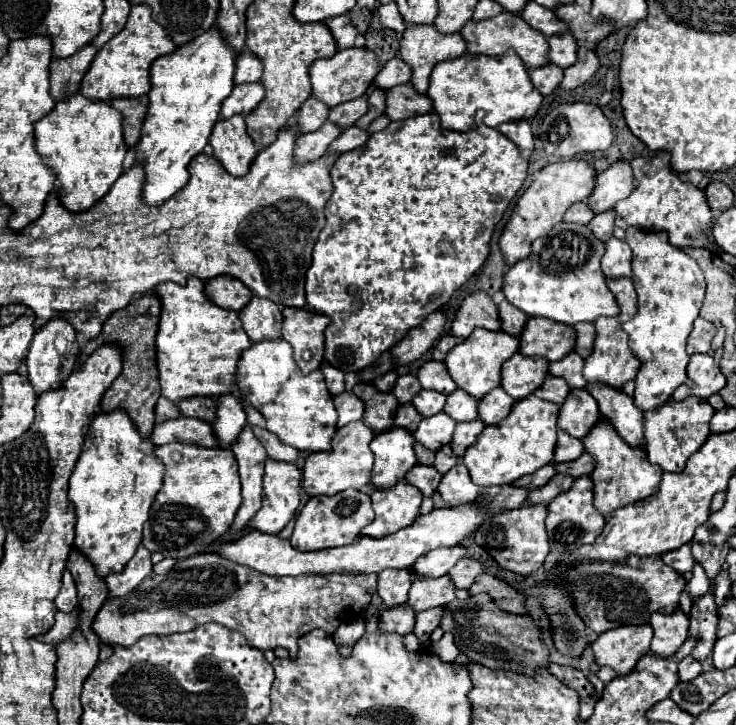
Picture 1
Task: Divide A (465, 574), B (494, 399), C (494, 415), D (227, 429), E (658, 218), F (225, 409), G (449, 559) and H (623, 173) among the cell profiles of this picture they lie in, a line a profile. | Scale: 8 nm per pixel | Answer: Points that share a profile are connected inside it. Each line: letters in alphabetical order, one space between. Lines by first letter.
A
B C
D F
E
G
H

